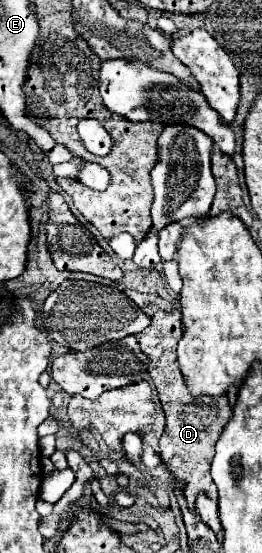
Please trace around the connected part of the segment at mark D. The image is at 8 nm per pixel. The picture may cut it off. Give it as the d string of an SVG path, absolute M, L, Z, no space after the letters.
M158 311L152 315L152 323L136 335L140 349L148 355L152 367L150 367L150 379L154 381L158 389L158 397L162 403L162 409L166 413L166 429L160 437L160 457L166 469L172 473L174 479L184 481L184 497L188 501L190 511L196 511L196 497L204 493L210 499L218 499L216 485L210 477L210 463L214 459L214 447L220 439L224 427L228 425L232 417L232 409L226 397L220 399L192 399L180 367L176 359L176 345L182 337L182 321L180 311Z

